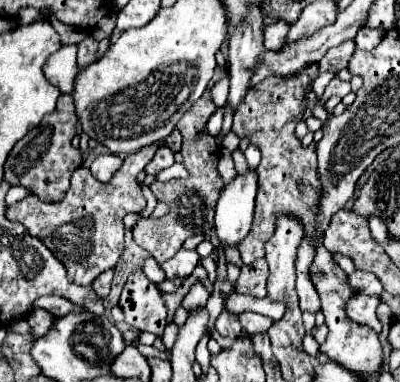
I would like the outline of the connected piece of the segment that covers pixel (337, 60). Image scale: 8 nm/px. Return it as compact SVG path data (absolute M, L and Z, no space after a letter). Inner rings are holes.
M350 39L350 41L344 41L340 43L338 47L332 47L332 51L328 51L324 55L324 59L320 59L320 71L340 71L344 67L348 67L348 61L352 59L356 51L356 43Z

